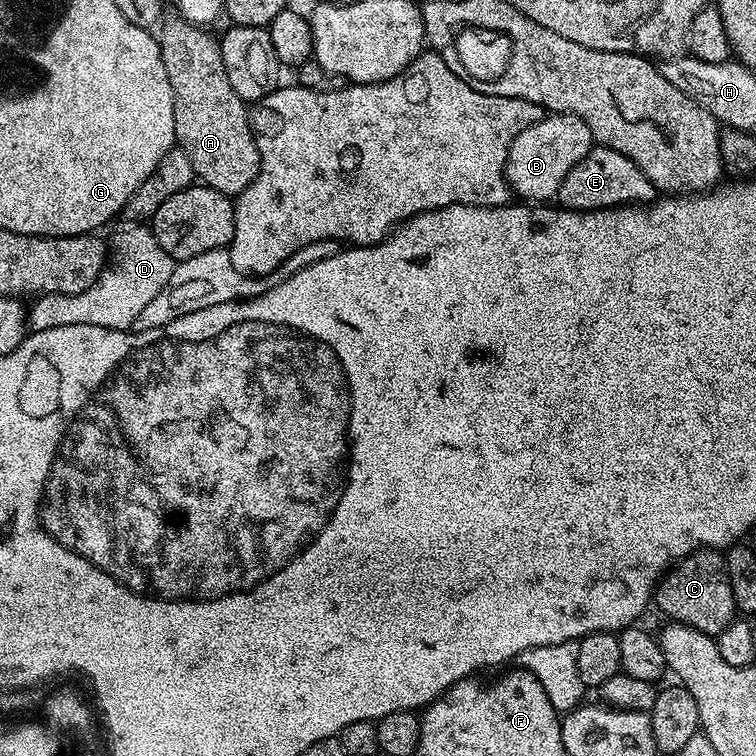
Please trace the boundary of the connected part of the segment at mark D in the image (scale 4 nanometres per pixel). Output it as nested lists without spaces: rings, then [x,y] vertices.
[[[142,224],[132,226],[132,229],[115,238],[111,262],[90,287],[76,295],[43,293],[31,303],[32,306],[29,305],[27,323],[36,332],[80,324],[127,331],[135,325],[143,307],[169,284],[175,265],[176,261],[158,244],[149,227]]]

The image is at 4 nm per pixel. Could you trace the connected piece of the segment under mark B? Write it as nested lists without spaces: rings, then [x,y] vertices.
[[[548,114],[543,120],[522,130],[510,146],[510,154],[504,167],[504,176],[508,179],[509,189],[516,192],[524,202],[548,202],[555,197],[562,178],[574,170],[582,158],[594,146],[592,131],[582,118],[571,114]]]

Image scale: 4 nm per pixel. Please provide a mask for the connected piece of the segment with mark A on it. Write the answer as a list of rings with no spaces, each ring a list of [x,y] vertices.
[[[165,19],[164,29],[158,32],[158,50],[162,54],[164,75],[170,78],[172,87],[172,131],[174,140],[190,158],[193,173],[200,176],[205,185],[224,193],[229,198],[239,196],[260,172],[260,152],[256,149],[256,137],[252,134],[249,105],[238,94],[226,78],[226,66],[222,66],[220,41],[211,36],[207,27],[191,24],[189,20]]]

